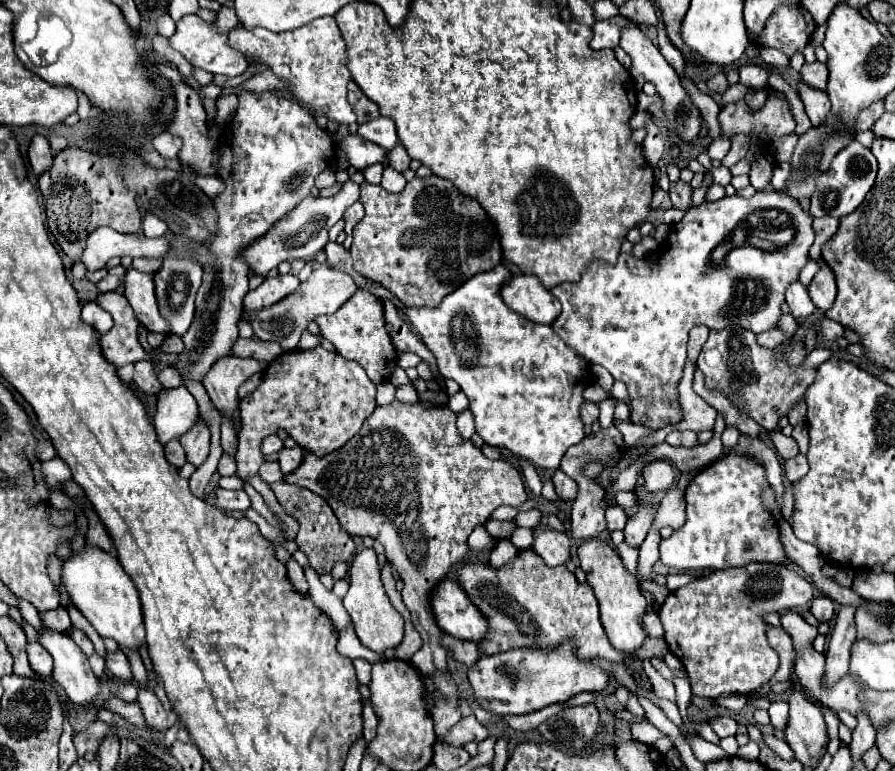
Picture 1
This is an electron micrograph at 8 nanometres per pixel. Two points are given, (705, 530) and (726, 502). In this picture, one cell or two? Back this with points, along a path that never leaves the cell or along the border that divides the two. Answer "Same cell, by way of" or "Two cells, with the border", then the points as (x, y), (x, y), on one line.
Same cell, by way of (713, 513)

